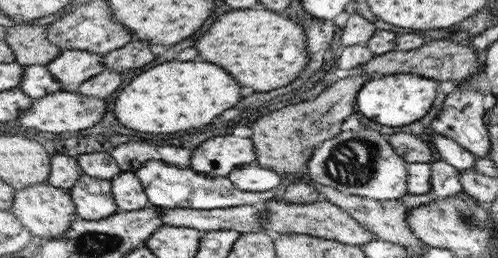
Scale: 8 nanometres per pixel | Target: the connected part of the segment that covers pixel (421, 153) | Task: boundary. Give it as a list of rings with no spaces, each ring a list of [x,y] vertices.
[[[398,132],[397,135],[391,135],[388,140],[395,153],[407,164],[432,163],[436,160],[435,151],[427,138],[421,139],[413,134]]]

